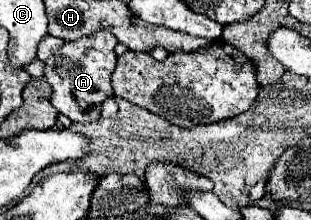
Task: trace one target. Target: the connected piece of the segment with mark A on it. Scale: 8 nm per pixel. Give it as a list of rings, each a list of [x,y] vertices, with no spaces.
[[[99,31],[93,37],[65,43],[45,61],[45,79],[53,87],[49,101],[59,113],[67,115],[71,121],[93,121],[101,115],[101,103],[113,95],[111,73],[117,65],[115,45],[117,39],[111,33]]]

